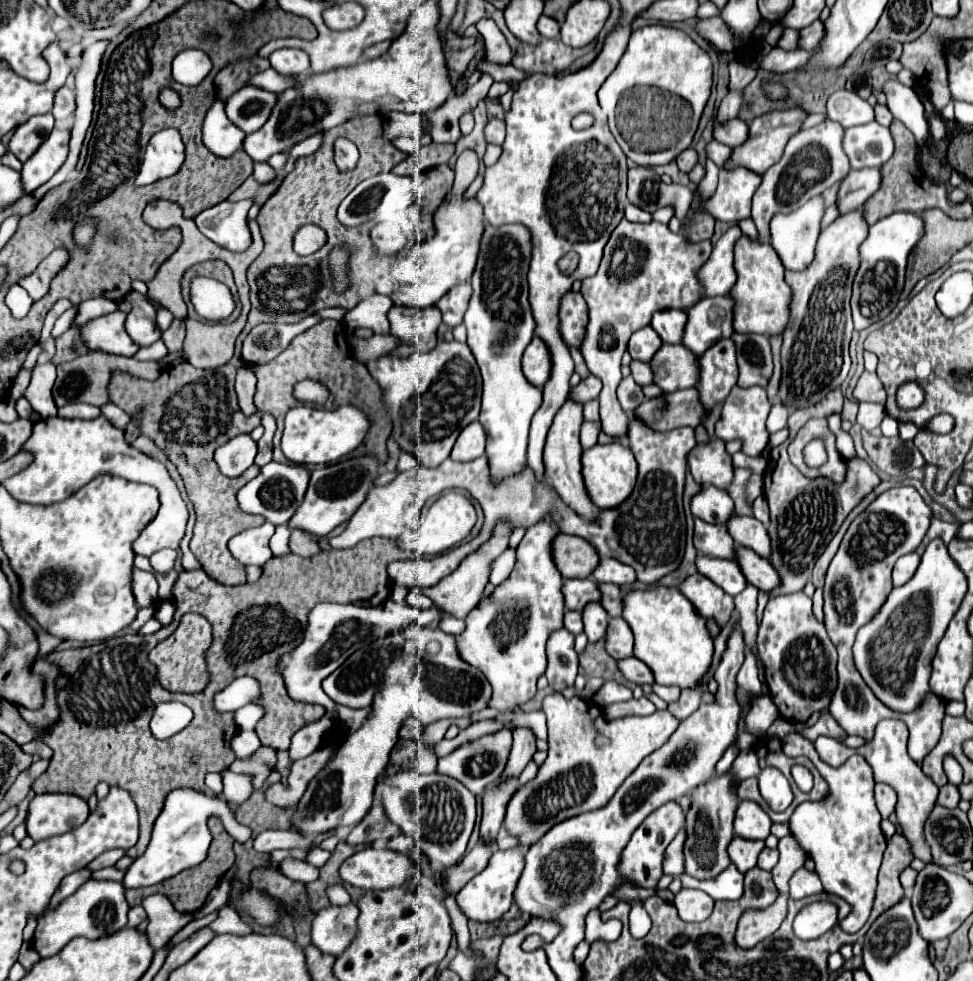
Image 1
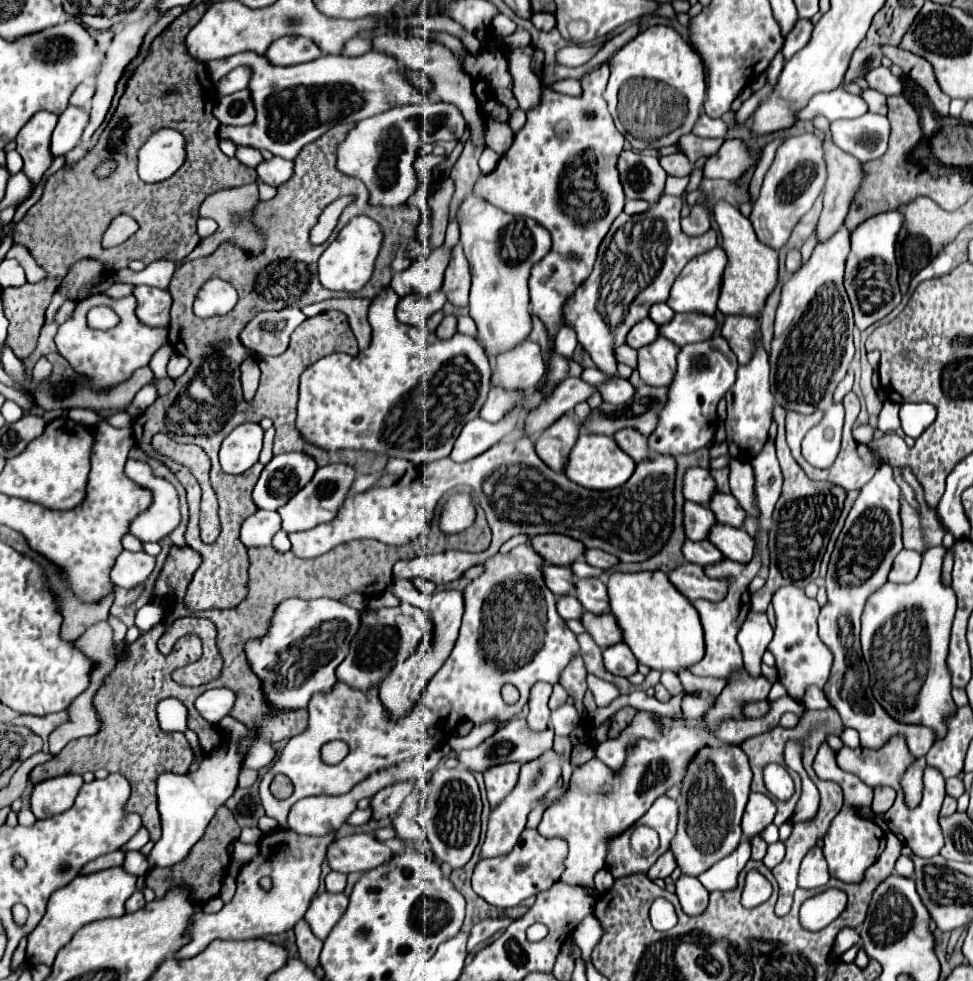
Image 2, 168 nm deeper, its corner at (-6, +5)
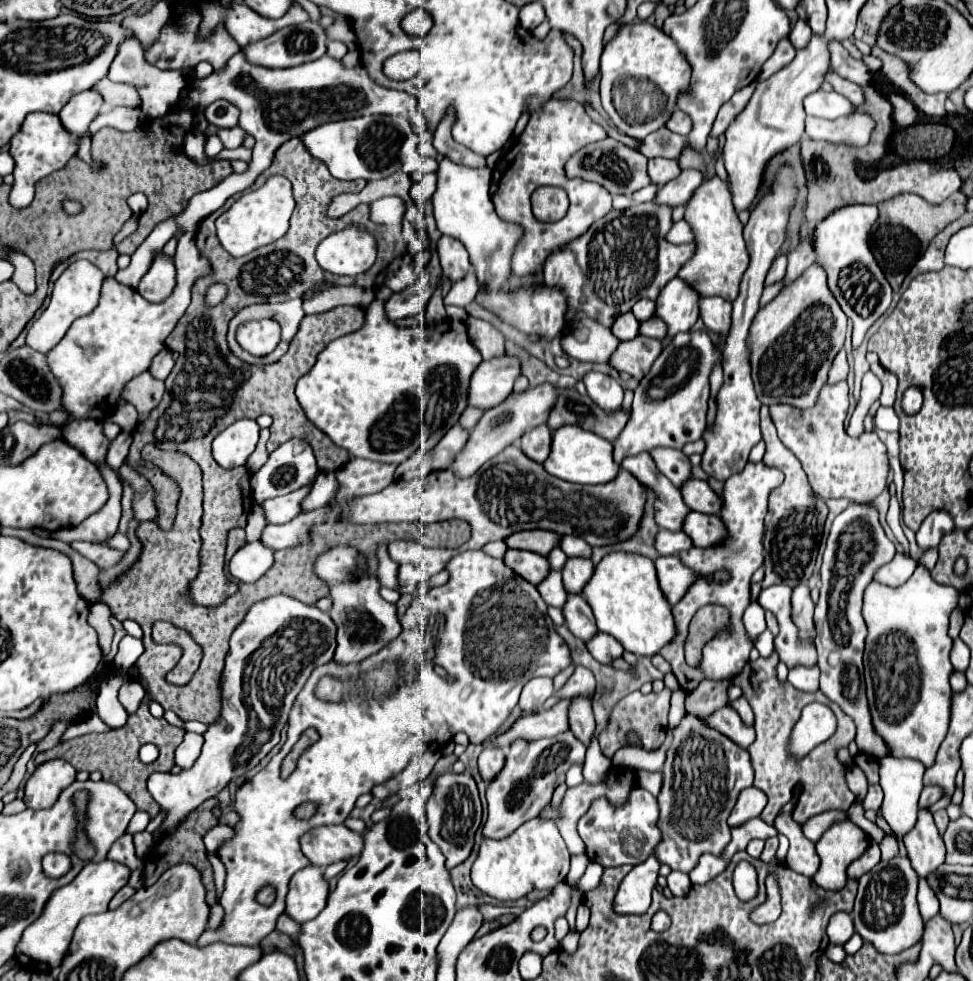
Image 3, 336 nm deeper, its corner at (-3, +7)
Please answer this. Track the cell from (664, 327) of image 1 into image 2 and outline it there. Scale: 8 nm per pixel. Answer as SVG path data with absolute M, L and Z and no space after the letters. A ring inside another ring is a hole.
M656 303L650 307L648 317L656 323L656 325L664 325L664 321L670 321L674 317L674 311L666 305L666 303Z

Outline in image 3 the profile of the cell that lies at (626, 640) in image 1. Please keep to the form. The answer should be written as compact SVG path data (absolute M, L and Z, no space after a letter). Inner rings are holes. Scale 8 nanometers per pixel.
M569 595L563 607L563 615L565 615L565 625L575 637L589 641L593 635L599 633L593 619L593 609L589 607L589 603L585 603L581 595Z

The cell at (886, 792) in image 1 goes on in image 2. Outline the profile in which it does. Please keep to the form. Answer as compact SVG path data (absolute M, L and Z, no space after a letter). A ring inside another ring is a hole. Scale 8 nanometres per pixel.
M876 787L876 789L874 789L874 801L872 801L872 805L870 805L870 811L872 811L874 815L884 815L884 813L892 807L894 799L896 799L896 791L894 791L894 789Z

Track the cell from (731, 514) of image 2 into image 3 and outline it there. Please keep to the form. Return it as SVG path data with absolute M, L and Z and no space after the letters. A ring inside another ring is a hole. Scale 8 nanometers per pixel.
M689 479L681 487L681 493L685 503L691 507L691 511L705 515L717 515L721 511L721 495L717 495L705 481Z

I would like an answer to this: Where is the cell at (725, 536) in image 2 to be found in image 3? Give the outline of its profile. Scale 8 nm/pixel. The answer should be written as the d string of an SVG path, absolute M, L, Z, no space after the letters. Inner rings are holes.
M695 511L687 515L683 523L683 531L691 537L695 547L703 547L703 549L721 545L729 537L719 515L703 515Z

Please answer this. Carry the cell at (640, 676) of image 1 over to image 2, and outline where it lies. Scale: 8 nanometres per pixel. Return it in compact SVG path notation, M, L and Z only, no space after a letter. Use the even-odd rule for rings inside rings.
M616 643L616 645L606 647L602 657L604 657L604 667L614 675L628 677L628 675L636 673L638 661L636 661L636 657L632 657L628 645L624 645L624 643Z

